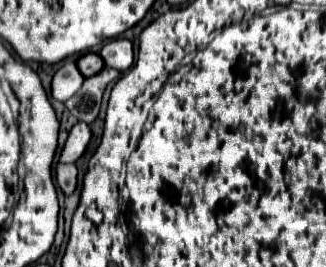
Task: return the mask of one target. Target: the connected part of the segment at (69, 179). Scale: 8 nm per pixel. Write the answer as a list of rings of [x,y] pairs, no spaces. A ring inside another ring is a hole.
[[[57,165],[57,183],[65,195],[71,195],[77,187],[77,167],[75,165]]]

